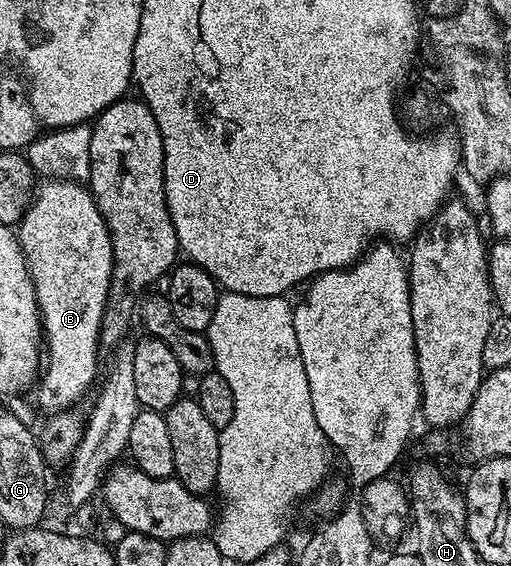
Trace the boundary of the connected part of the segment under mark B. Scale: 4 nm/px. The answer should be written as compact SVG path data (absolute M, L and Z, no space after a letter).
M44 178L34 188L33 198L27 206L27 210L23 212L23 218L17 224L17 234L19 244L23 250L23 256L27 258L27 268L31 274L33 281L33 289L37 297L37 305L39 306L39 314L41 316L41 335L45 340L45 366L42 368L41 374L37 379L37 386L34 388L35 399L43 407L51 407L47 409L71 409L76 406L75 403L91 386L94 388L97 383L95 374L99 371L99 354L101 348L99 346L99 330L101 329L101 317L105 313L105 301L109 293L109 285L111 284L111 270L113 269L113 249L111 248L111 234L107 228L107 222L101 217L101 213L95 204L95 198L91 195L90 190L82 182L71 182L67 179Z

